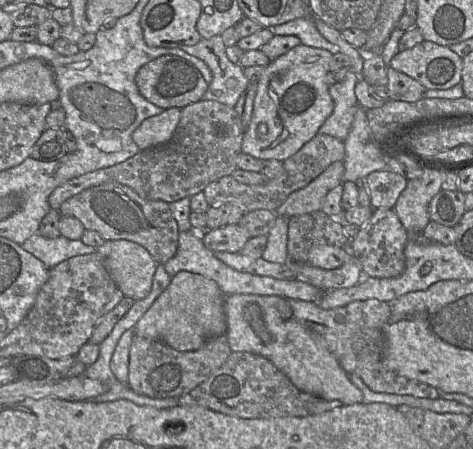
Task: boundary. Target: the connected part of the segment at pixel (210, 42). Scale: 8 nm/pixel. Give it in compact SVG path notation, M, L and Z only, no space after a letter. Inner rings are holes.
M221 36L201 38L196 45L183 46L181 49L204 61L211 70L213 79L209 86L214 100L234 108L240 95L247 89L249 80L244 75L244 68L228 59Z

